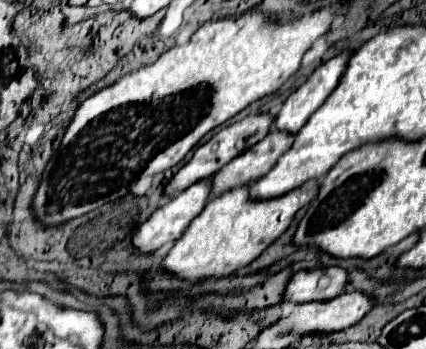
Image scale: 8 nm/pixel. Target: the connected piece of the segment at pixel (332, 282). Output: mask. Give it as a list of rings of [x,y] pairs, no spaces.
[[[328,267],[318,271],[298,271],[286,289],[290,303],[328,301],[346,291],[348,273],[340,267]]]

